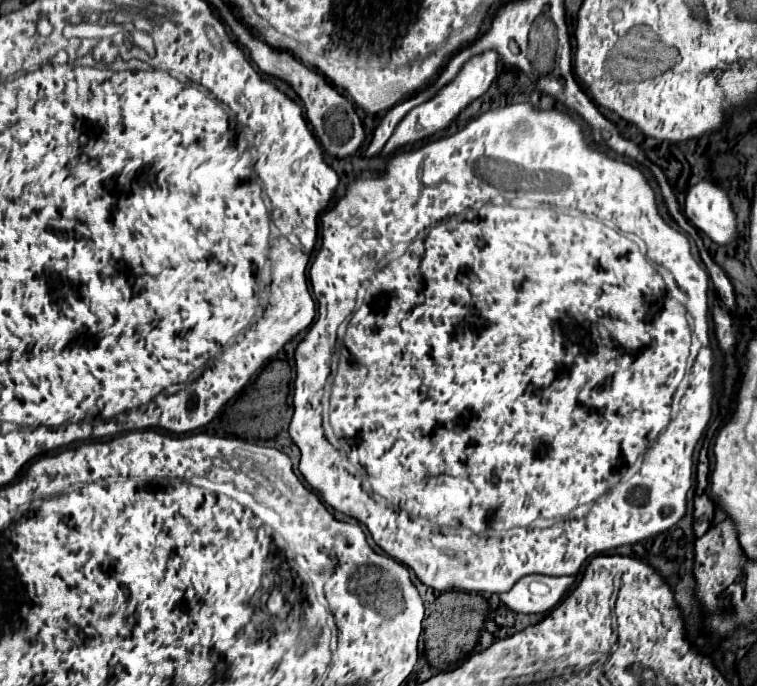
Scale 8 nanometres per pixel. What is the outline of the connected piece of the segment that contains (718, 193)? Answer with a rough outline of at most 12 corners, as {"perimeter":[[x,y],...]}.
{"perimeter":[[722,185],[688,187],[682,211],[718,245],[736,237],[736,217]]}

